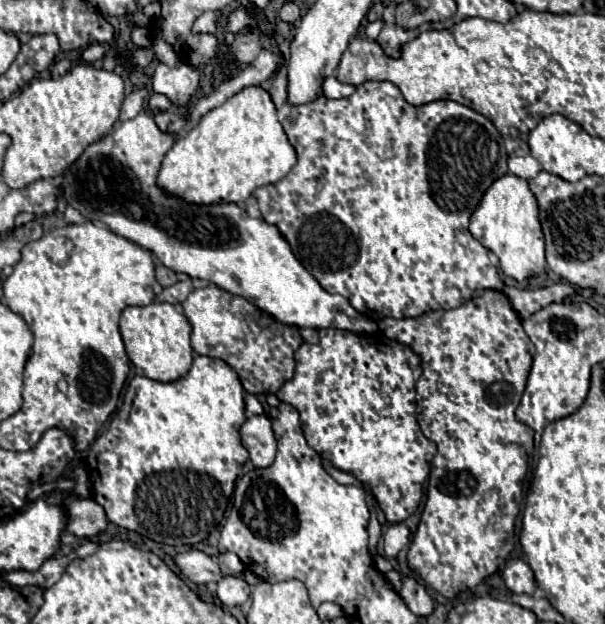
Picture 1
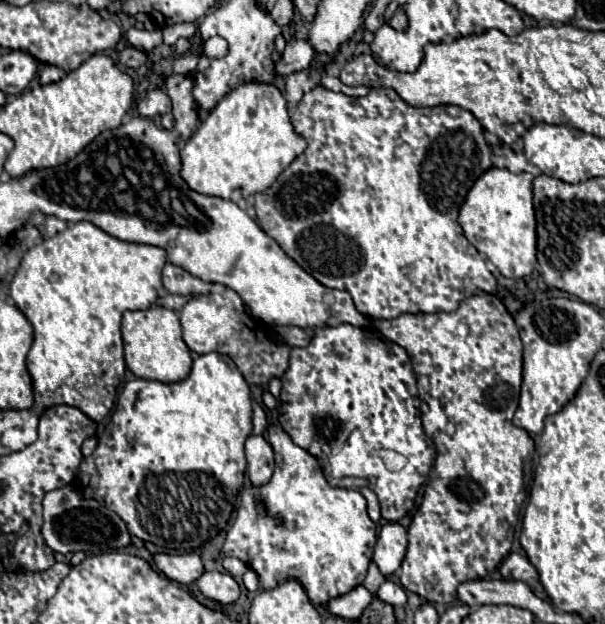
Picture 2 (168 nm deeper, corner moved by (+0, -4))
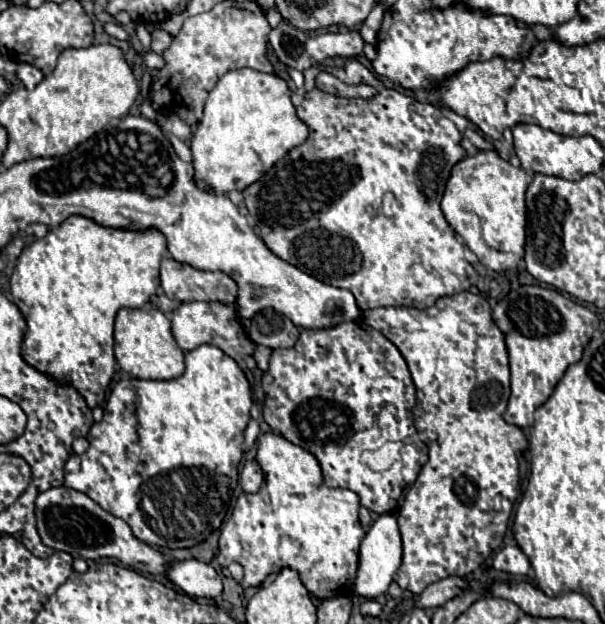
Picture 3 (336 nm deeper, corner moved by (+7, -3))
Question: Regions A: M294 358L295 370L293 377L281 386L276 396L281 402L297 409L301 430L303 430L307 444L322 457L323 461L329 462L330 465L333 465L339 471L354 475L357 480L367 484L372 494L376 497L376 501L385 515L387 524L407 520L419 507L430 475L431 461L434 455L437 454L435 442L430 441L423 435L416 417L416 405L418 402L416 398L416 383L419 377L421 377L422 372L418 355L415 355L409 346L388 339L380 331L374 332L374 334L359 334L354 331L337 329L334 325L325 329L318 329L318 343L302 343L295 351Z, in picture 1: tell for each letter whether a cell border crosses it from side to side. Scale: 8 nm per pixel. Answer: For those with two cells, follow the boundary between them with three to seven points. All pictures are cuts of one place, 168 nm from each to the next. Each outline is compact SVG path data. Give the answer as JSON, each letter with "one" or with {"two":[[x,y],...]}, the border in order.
{"A":"one"}

